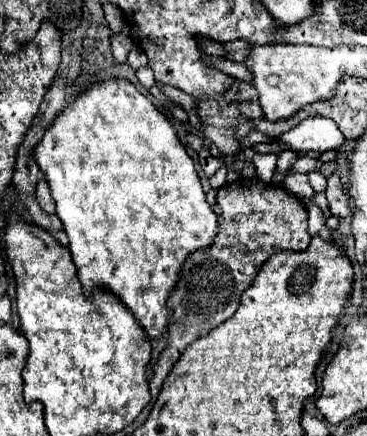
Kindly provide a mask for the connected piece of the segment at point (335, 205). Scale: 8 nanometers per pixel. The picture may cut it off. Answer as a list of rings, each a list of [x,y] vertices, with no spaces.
[[[333,173],[327,179],[325,195],[327,195],[327,201],[329,201],[329,209],[331,209],[331,213],[335,217],[347,217],[351,213],[351,209],[349,209],[349,195],[347,195],[345,185],[341,183],[339,175]]]

